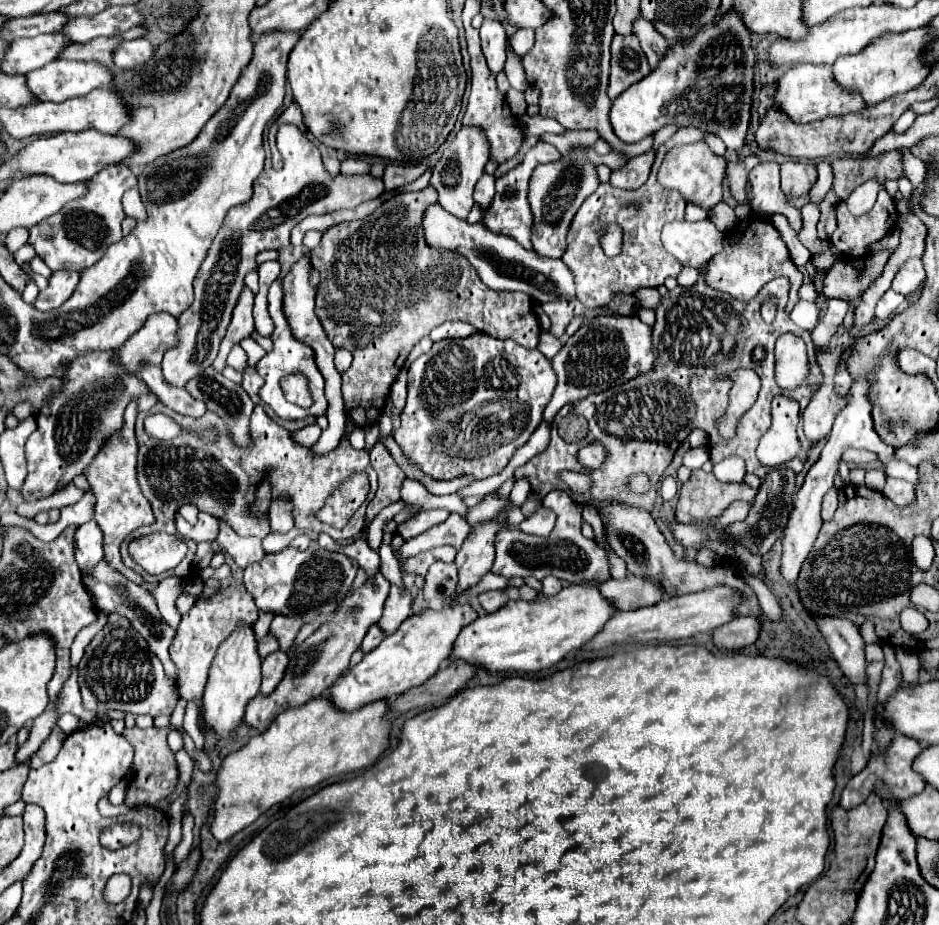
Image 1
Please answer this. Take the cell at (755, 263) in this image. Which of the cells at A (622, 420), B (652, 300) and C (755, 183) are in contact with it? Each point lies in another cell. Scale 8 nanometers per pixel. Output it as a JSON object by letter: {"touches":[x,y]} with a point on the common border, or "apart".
{"A":{"touches":[725,291]},"B":"apart","C":{"touches":[761,214]}}

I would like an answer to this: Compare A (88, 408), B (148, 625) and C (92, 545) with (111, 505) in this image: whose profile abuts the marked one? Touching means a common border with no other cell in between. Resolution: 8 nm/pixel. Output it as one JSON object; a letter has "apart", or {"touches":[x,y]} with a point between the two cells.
{"A":{"touches":[113,435]},"B":{"touches":[122,573]},"C":{"touches":[102,535]}}

